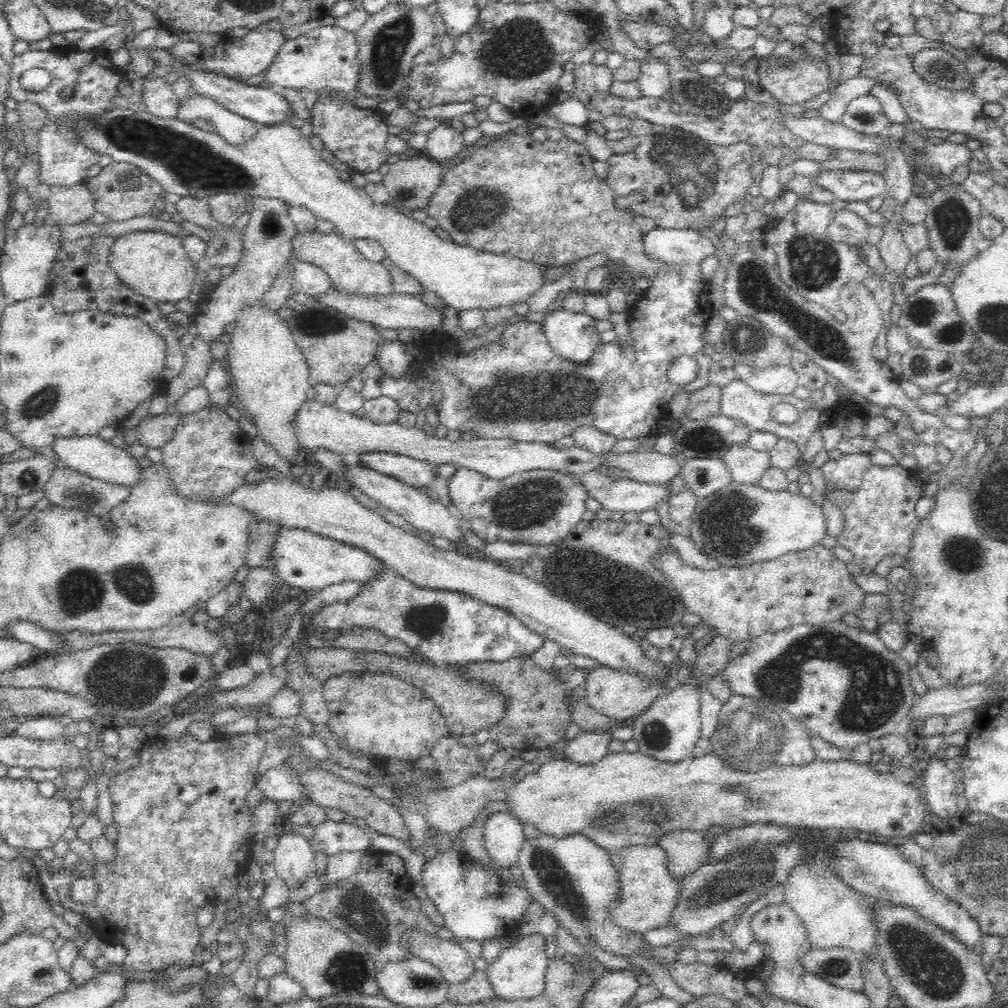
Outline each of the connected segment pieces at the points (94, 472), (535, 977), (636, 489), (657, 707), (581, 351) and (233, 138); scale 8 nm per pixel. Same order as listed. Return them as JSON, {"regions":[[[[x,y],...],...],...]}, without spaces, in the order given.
{"regions":[[[[78,435],[55,436],[51,447],[54,450],[54,454],[68,468],[90,478],[129,487],[134,487],[135,484],[138,484],[143,479],[143,468],[138,464],[139,460],[126,451],[126,446],[114,446],[110,440],[106,441],[99,435],[83,437]]],[[[536,933],[518,937],[518,940],[510,948],[501,950],[498,957],[493,962],[487,964],[482,971],[487,979],[487,984],[492,987],[494,997],[502,1001],[530,1000],[544,992],[545,970],[549,961],[545,953],[546,940],[544,938],[541,934]]],[[[595,469],[572,475],[602,509],[612,513],[643,513],[654,510],[654,506],[662,499],[670,498],[670,492],[664,484],[644,484],[628,476],[625,479],[616,479]]],[[[677,683],[670,692],[658,696],[646,712],[632,718],[633,740],[638,744],[639,752],[673,764],[693,757],[694,748],[701,738],[701,692],[702,688]]],[[[553,307],[547,311],[541,323],[549,345],[556,356],[572,363],[588,362],[601,343],[601,332],[596,328],[596,321],[585,312],[573,313],[566,309]]],[[[191,87],[188,96],[178,103],[177,119],[192,125],[200,118],[211,122],[215,132],[220,133],[230,144],[239,145],[250,140],[259,127],[251,120],[224,108],[216,99],[202,95]]]]}

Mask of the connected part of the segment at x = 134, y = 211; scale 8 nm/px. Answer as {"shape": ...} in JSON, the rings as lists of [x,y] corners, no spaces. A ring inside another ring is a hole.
{"shape":[[[114,161],[102,168],[96,176],[86,176],[85,184],[95,196],[95,211],[106,216],[108,222],[128,221],[134,217],[148,215],[154,210],[154,203],[158,202],[159,194],[162,192],[160,184],[139,168]]]}

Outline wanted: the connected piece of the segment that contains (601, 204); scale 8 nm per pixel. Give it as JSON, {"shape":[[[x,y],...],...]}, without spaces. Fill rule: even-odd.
{"shape":[[[508,131],[504,135],[496,135],[495,137],[482,136],[470,148],[470,154],[466,158],[462,158],[460,162],[444,163],[443,164],[443,180],[438,186],[438,190],[434,192],[426,212],[428,217],[434,218],[438,224],[439,230],[455,244],[460,244],[480,250],[482,252],[503,253],[504,255],[518,257],[520,260],[536,260],[540,264],[550,266],[551,268],[560,267],[570,262],[576,262],[584,258],[589,258],[597,253],[602,253],[607,256],[608,261],[624,264],[631,274],[643,274],[644,278],[654,280],[657,272],[660,272],[660,263],[650,261],[648,257],[644,257],[644,249],[642,249],[642,237],[634,216],[624,213],[615,205],[614,193],[607,185],[607,182],[597,176],[594,160],[591,154],[570,137],[560,138],[560,140],[552,140],[548,137],[546,140],[533,140],[532,137],[524,134],[516,134],[516,132]]]}

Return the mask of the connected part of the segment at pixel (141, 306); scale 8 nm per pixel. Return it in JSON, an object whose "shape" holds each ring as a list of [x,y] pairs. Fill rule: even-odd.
{"shape":[[[92,235],[65,244],[64,248],[59,250],[55,263],[49,272],[46,295],[56,312],[75,313],[95,309],[111,313],[114,316],[135,316],[143,320],[154,332],[162,336],[161,339],[165,342],[166,364],[163,376],[167,381],[172,380],[182,372],[185,364],[177,332],[170,329],[166,323],[167,320],[162,316],[158,303],[128,289],[110,269],[108,254],[114,242],[113,237]]]}

